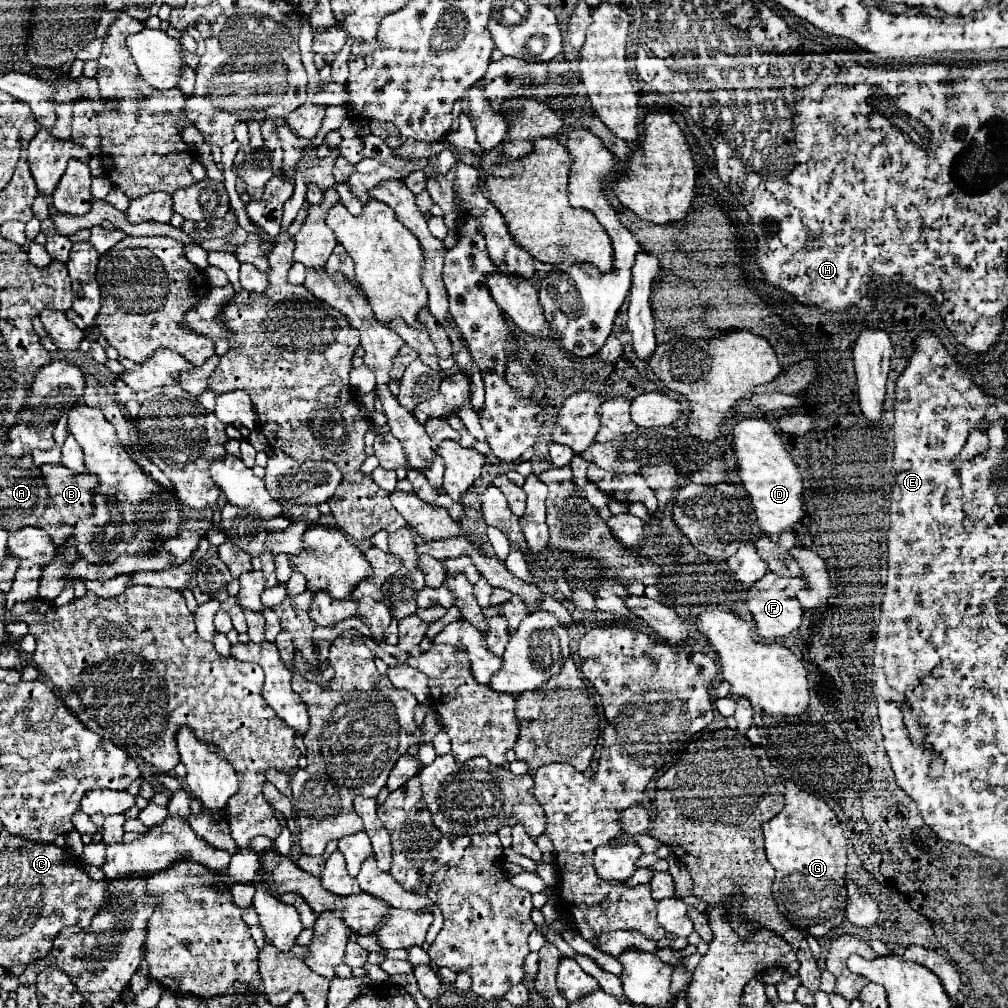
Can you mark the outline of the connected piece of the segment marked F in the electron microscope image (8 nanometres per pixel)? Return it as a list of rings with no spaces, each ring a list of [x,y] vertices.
[[[767,572],[763,578],[759,578],[751,588],[749,588],[749,612],[753,614],[755,620],[755,630],[761,638],[779,638],[779,636],[787,636],[793,630],[797,630],[797,626],[801,626],[803,620],[803,610],[795,598],[797,590],[805,588],[803,578],[783,578],[777,574]]]

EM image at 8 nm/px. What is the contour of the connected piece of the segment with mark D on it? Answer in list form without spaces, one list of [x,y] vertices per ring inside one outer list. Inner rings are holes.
[[[745,418],[733,428],[733,450],[737,454],[737,470],[741,474],[741,484],[747,490],[751,506],[757,514],[759,528],[777,540],[783,530],[791,530],[797,520],[801,520],[803,496],[801,496],[801,476],[799,468],[785,450],[781,436],[773,432],[763,418]]]

